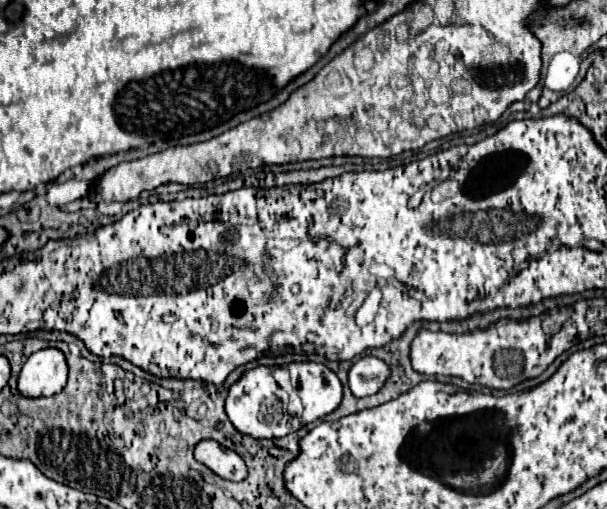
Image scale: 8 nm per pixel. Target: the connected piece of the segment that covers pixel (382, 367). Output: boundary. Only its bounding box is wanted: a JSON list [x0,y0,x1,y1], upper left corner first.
[348,355,388,397]

